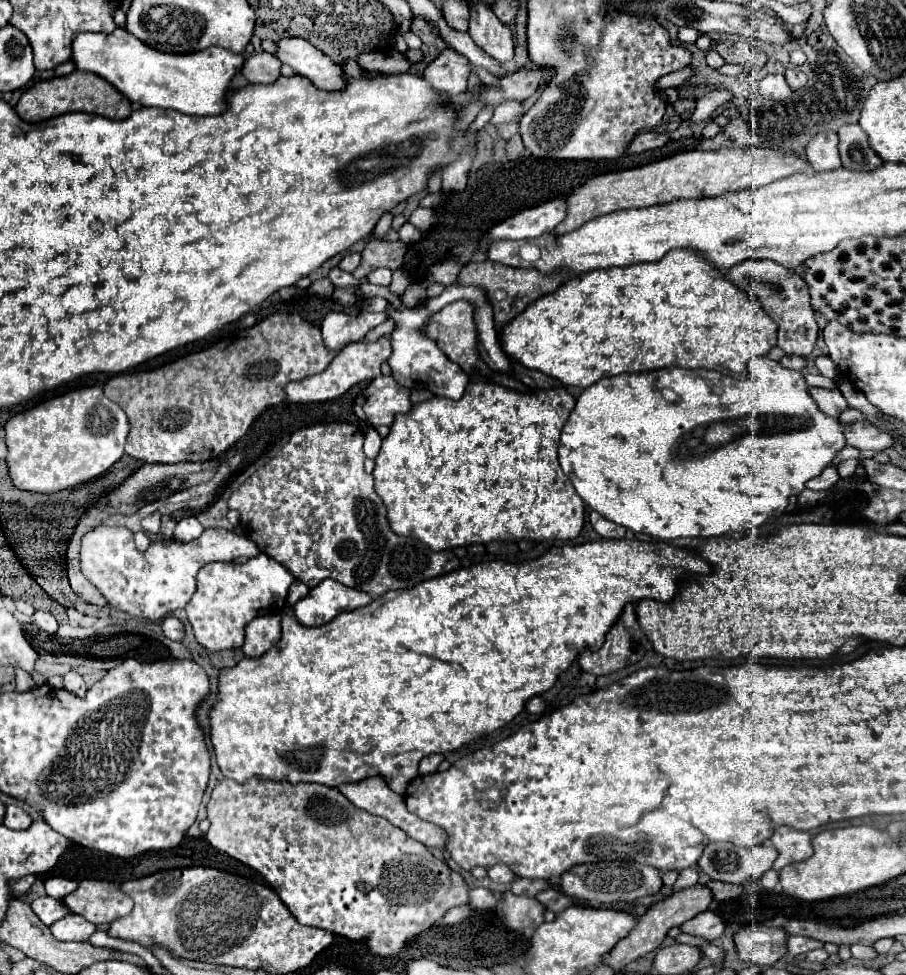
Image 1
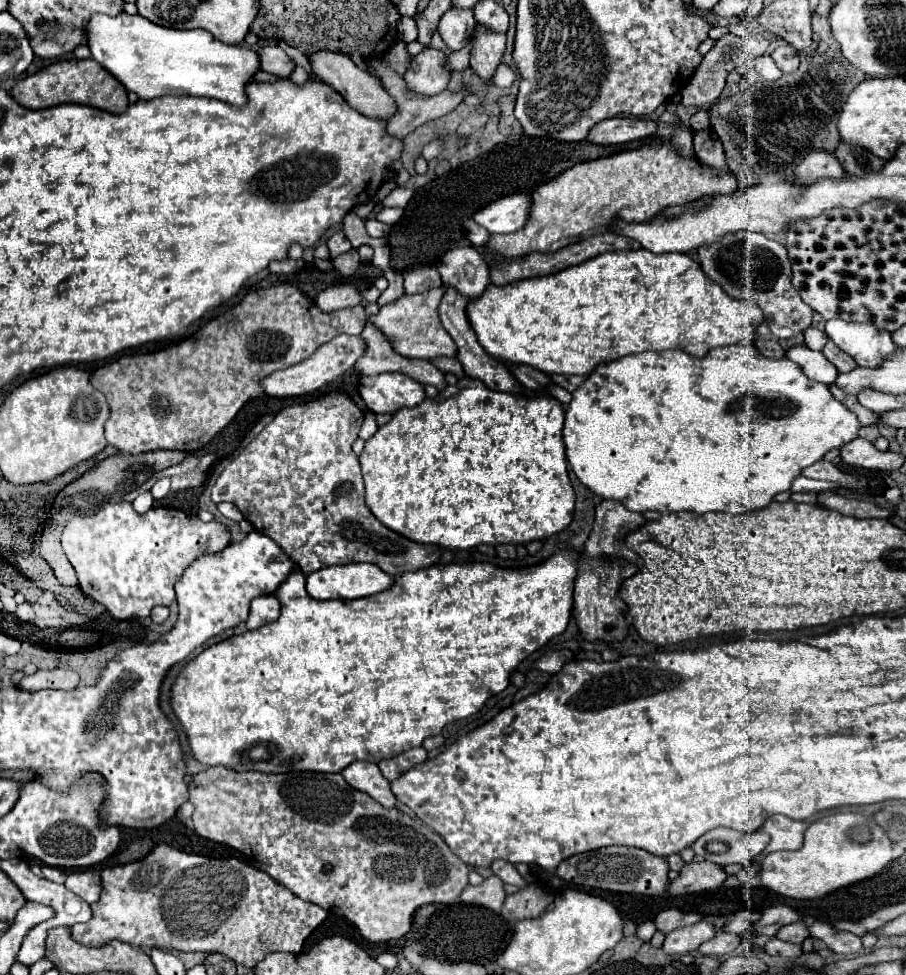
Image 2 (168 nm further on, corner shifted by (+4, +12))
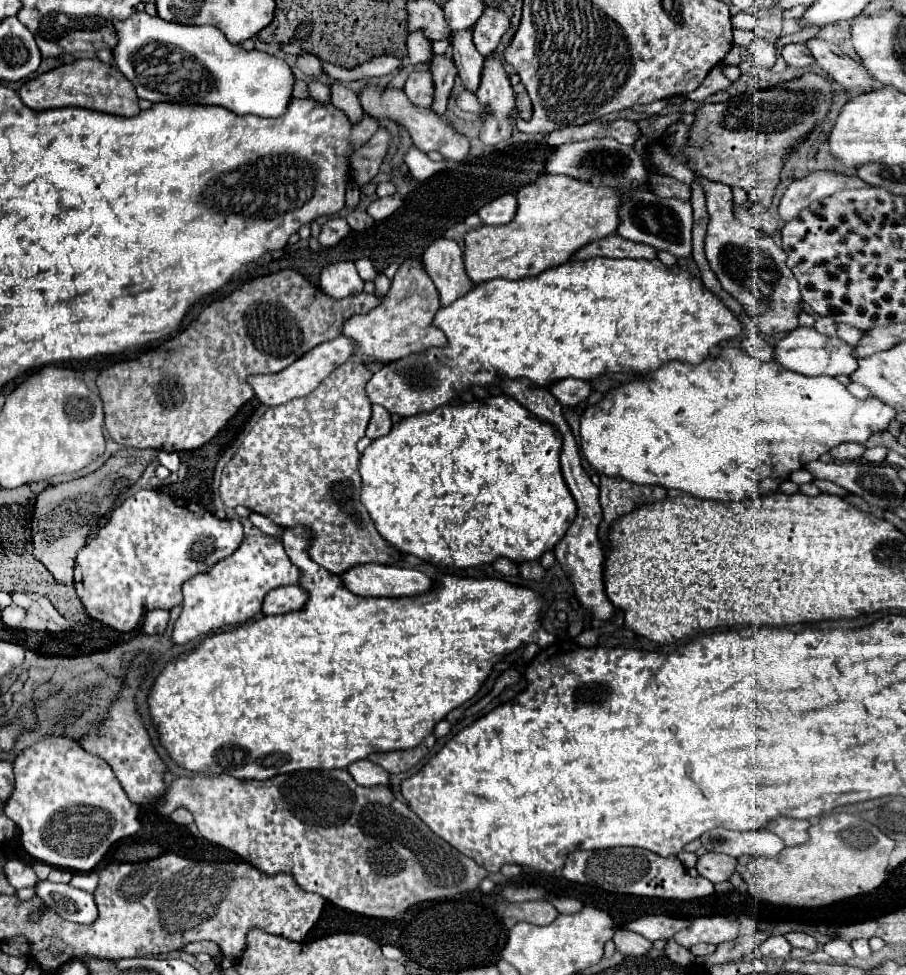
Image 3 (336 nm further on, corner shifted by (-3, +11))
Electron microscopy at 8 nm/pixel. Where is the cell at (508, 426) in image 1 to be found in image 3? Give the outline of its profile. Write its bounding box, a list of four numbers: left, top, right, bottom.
[360,395,576,569]

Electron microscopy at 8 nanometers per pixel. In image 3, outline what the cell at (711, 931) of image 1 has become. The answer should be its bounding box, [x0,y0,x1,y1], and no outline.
[626,915,690,941]

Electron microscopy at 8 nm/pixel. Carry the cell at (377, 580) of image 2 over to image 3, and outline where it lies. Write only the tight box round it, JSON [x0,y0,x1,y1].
[342,563,432,597]

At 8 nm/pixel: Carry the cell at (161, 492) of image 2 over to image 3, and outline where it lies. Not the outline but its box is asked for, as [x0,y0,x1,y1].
[158,451,180,473]

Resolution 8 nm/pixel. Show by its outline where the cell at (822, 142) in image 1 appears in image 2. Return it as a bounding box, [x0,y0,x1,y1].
[795,150,847,188]

